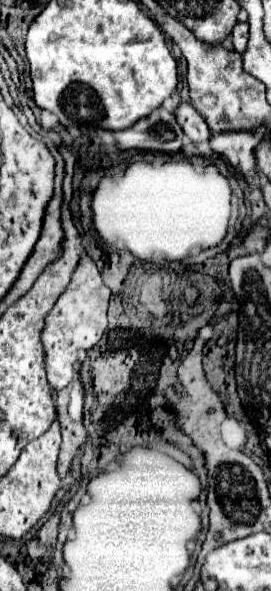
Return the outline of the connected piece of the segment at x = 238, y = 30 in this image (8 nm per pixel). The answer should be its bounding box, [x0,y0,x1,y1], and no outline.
[231,22,249,52]

